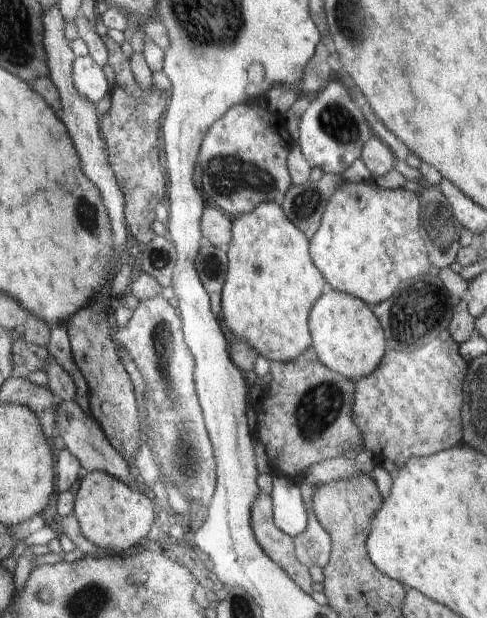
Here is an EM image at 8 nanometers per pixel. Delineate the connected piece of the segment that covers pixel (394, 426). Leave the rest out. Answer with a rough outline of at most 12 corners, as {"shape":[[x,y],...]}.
{"shape":[[453,339],[387,350],[352,415],[377,465],[461,441]]}

